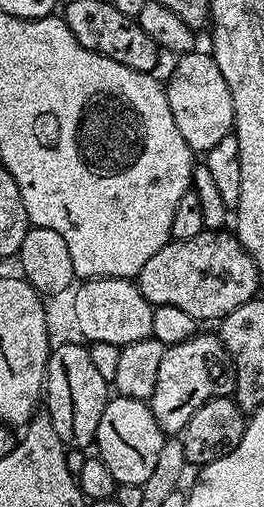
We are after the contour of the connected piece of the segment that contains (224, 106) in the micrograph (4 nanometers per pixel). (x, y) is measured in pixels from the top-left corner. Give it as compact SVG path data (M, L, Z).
M209 52L183 53L175 61L178 62L170 73L170 82L167 80L164 85L168 107L172 107L172 119L176 119L180 135L184 135L184 143L188 143L195 154L205 155L220 139L231 136L234 127L232 91L228 91L228 83L224 83L224 75L220 75L220 67L216 67Z

